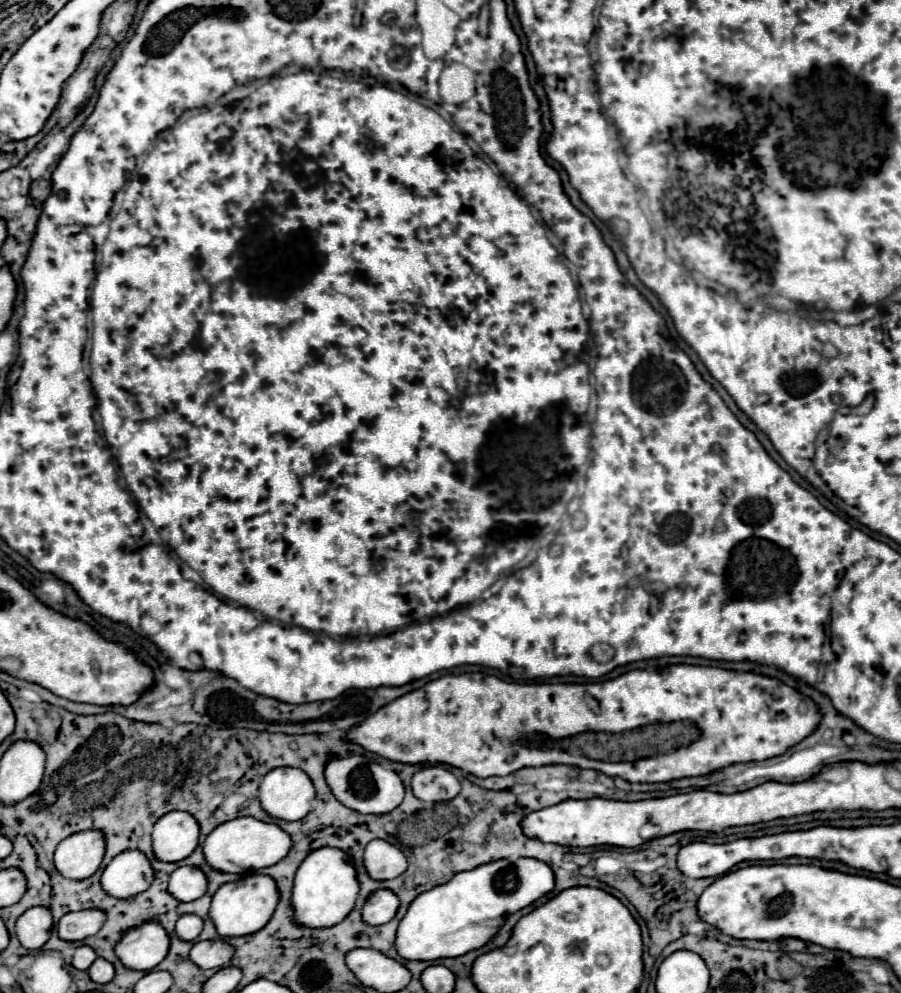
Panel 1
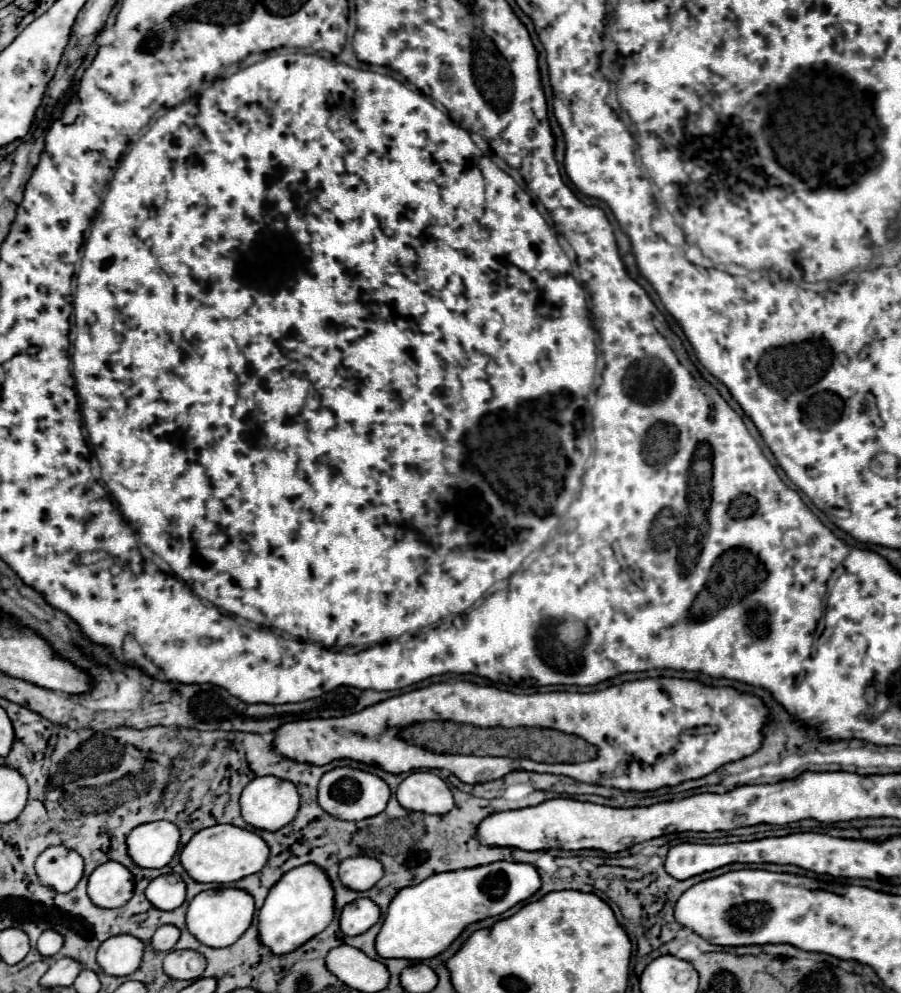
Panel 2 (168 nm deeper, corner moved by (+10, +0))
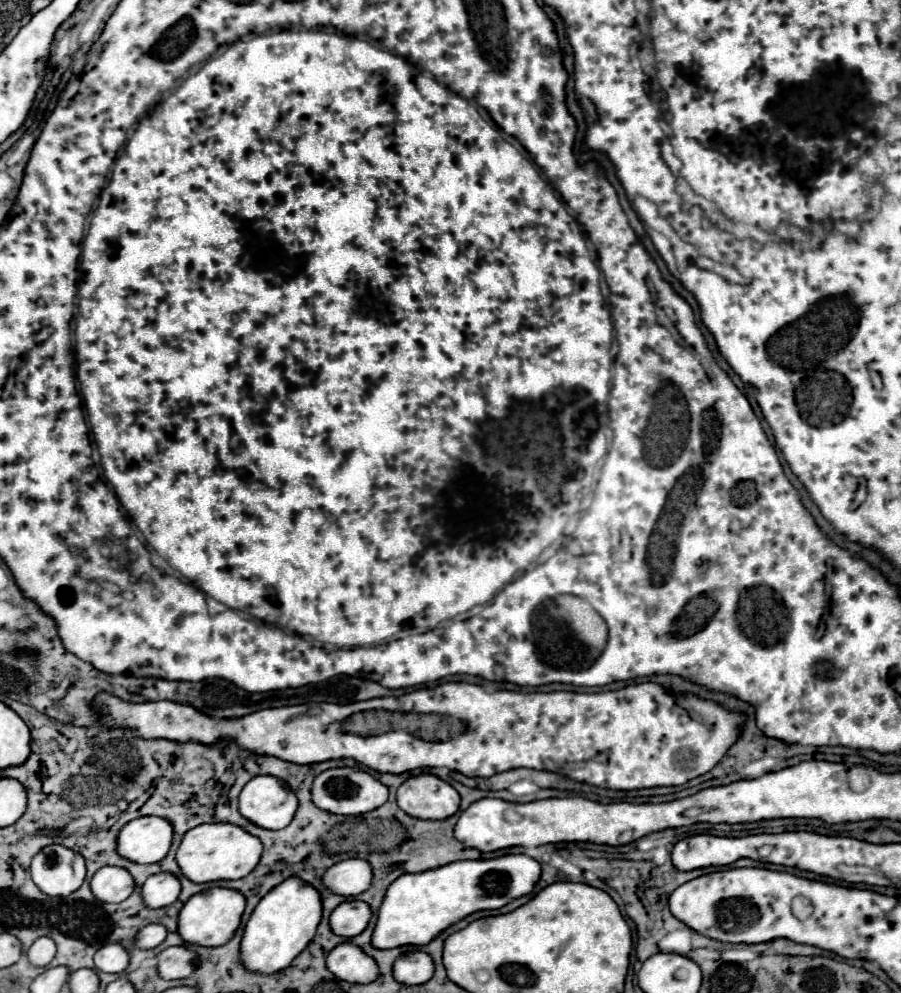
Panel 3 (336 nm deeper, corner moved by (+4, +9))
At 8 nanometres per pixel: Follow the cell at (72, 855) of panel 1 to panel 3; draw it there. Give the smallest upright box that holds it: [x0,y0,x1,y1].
[31,845,85,897]

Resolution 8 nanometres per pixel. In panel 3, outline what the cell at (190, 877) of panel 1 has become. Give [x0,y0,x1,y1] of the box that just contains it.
[141,873,181,909]

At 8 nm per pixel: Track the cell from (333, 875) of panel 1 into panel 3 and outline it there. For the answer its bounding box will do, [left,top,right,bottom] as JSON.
[241,877,323,975]

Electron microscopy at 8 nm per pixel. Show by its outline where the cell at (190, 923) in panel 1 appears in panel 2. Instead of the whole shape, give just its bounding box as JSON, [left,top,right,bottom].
[151,924,179,952]

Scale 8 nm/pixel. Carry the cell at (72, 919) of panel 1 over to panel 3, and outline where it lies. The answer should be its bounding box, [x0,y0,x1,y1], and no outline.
[27,937,57,967]

